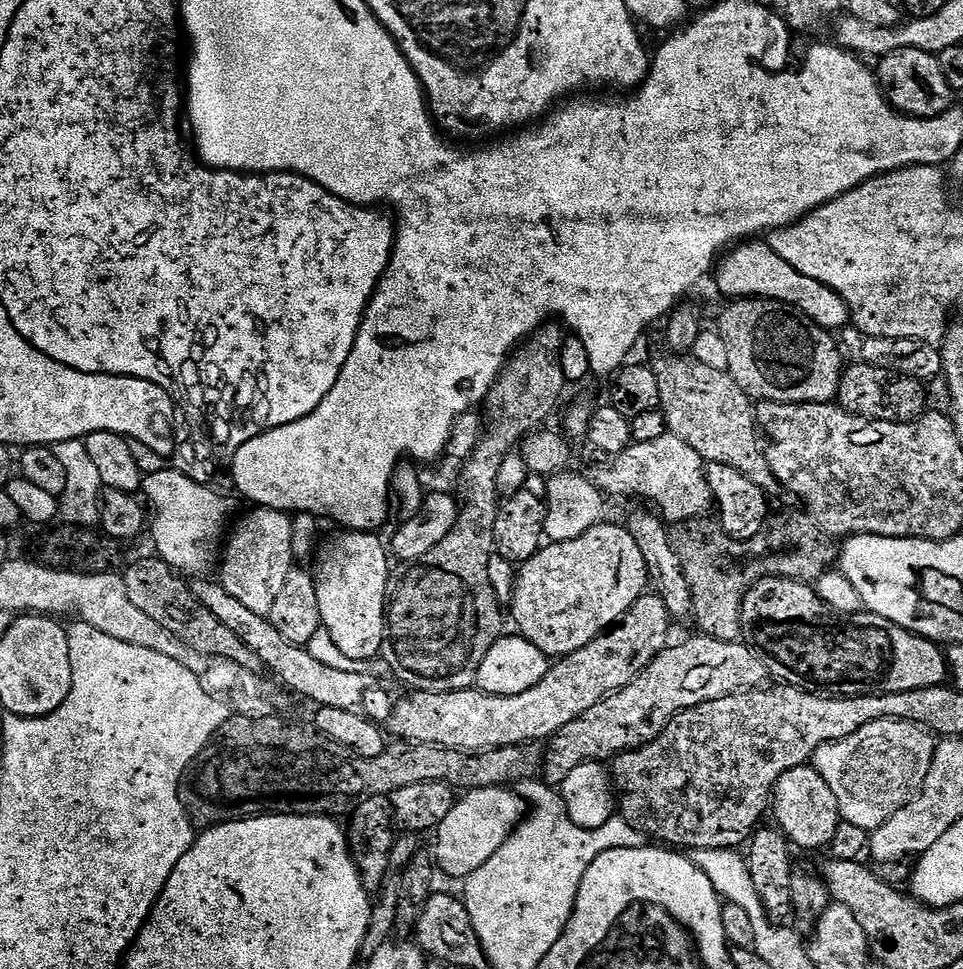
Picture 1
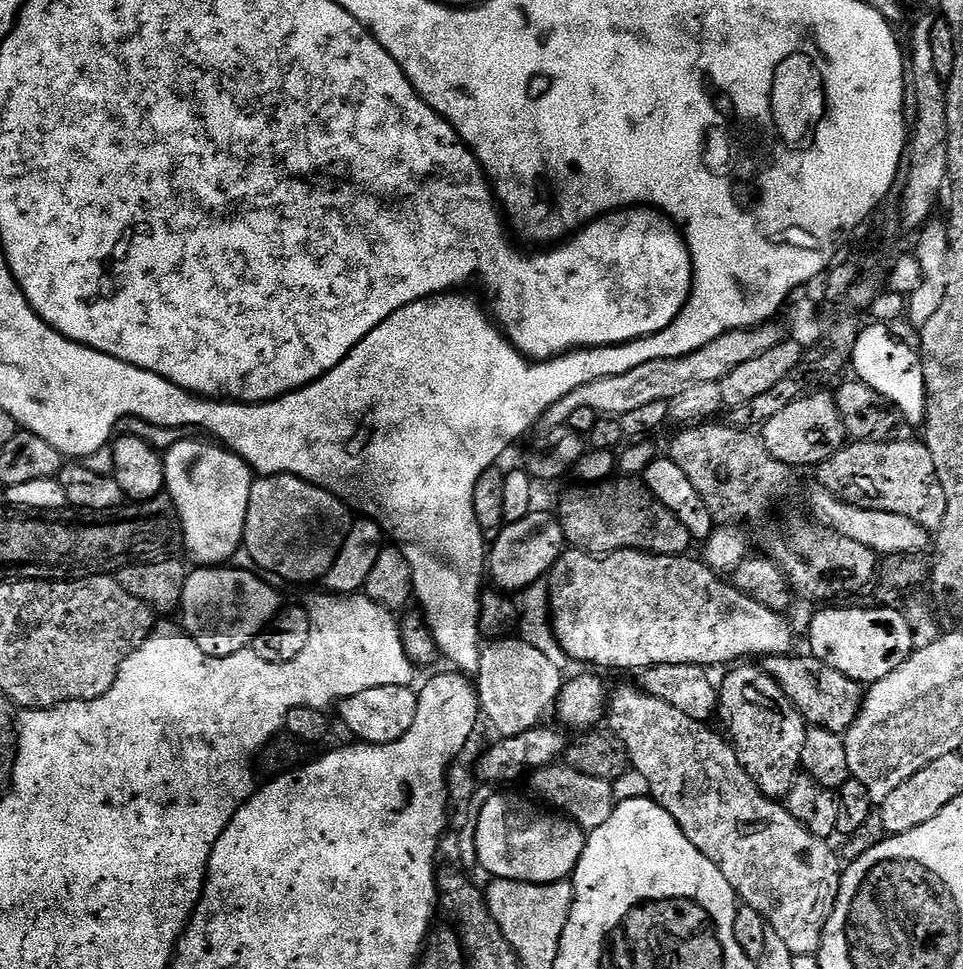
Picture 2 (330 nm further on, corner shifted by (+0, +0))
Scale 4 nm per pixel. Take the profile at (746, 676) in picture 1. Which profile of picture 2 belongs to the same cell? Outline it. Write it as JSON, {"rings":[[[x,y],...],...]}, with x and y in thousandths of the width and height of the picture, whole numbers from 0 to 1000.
{"rings":[[[827,676],[794,677],[791,689],[812,710],[816,720],[832,735],[839,749],[873,757],[880,755],[881,750],[891,741],[893,730],[897,728],[898,711],[889,702],[879,700],[879,696],[870,696],[870,691],[858,687],[842,676]]]}

